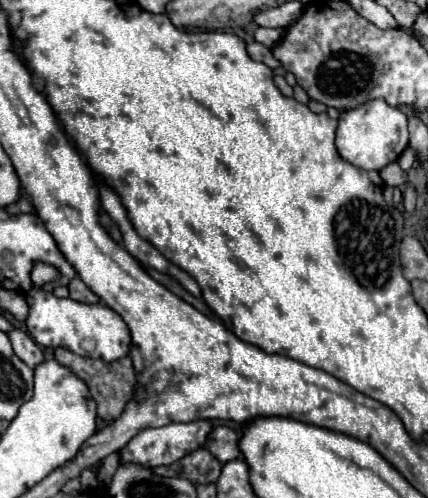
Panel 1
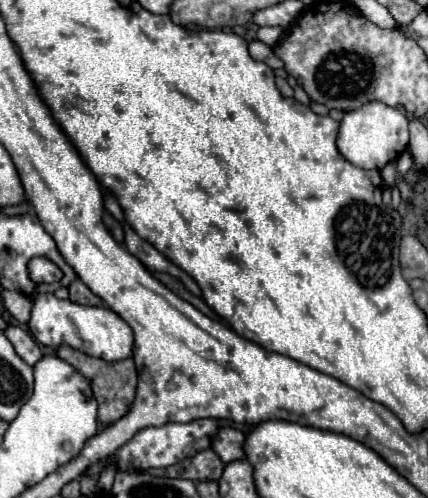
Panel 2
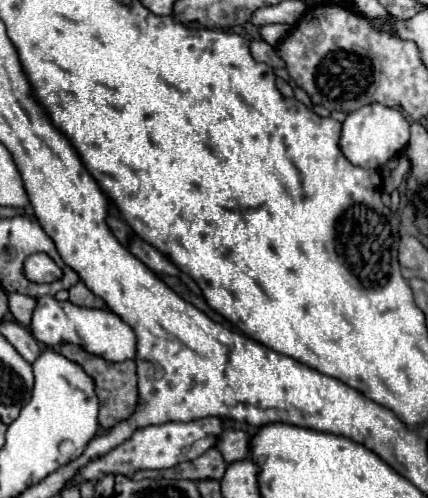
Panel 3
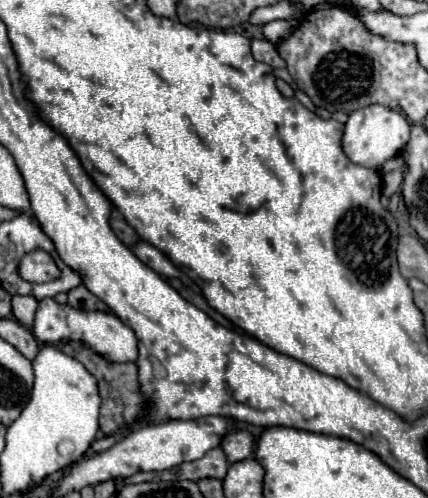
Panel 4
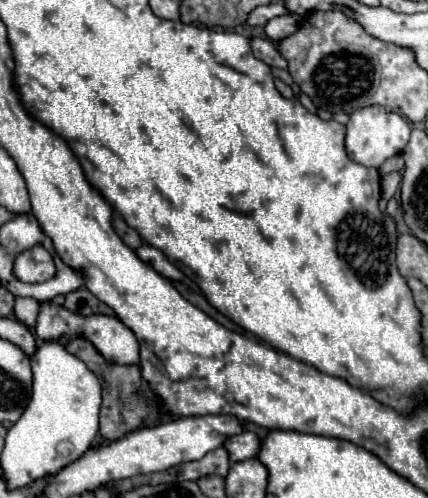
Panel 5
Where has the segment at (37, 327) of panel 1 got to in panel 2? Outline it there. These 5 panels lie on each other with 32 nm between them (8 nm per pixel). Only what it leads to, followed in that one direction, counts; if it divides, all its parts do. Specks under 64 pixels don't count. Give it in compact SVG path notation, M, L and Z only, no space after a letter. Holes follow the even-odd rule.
M36 256L29 261L29 276L36 284L52 283L62 278L62 270L48 258ZM44 294L34 298L32 318L28 322L30 334L36 342L48 348L58 348L60 344L68 344L84 354L100 356L108 362L118 362L132 356L134 350L134 334L132 328L116 316L110 308L96 306L80 306L70 300L58 300L54 294Z

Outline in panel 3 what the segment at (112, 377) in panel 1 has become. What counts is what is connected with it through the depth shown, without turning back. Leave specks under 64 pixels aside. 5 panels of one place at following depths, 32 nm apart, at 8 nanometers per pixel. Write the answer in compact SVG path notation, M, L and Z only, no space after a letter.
M62 344L60 346L60 354L68 356L72 362L80 364L96 382L96 394L100 398L100 426L104 430L114 428L118 422L128 420L138 404L138 388L136 388L136 364L134 360L126 360L126 362L106 362L100 356L94 356L90 352L86 352L84 348L80 348L78 344Z

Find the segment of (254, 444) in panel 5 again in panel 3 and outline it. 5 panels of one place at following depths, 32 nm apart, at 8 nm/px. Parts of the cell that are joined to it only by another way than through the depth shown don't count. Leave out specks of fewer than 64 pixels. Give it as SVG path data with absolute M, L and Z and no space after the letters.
M224 430L216 444L216 448L224 452L224 460L228 460L228 464L248 458L250 456L248 446L250 446L250 436L242 430Z

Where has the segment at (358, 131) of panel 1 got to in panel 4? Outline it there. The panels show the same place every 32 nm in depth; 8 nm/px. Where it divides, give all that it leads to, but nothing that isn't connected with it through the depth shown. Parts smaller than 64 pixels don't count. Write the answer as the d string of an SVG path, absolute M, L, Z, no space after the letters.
M372 104L372 106L360 108L350 114L350 118L344 126L342 146L344 146L346 156L352 162L356 162L364 168L378 170L388 158L394 158L404 150L404 146L408 144L408 138L410 138L410 124L400 112L394 112L380 104Z

